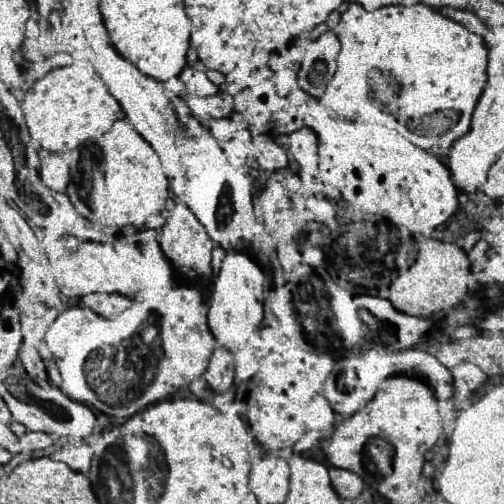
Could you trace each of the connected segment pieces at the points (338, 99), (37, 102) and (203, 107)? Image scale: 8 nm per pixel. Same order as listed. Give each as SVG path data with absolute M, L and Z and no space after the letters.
M351 4L341 16L335 36L341 44L339 70L321 96L321 104L333 116L389 126L417 148L425 148L435 156L445 156L451 144L467 134L471 112L487 82L487 50L477 34L425 4L385 6L375 12L365 12L361 6Z
M73 64L47 72L27 92L23 112L31 140L35 140L39 148L55 154L65 154L79 148L83 142L105 134L113 122L123 118L119 104L89 64Z
M183 94L181 98L189 104L189 108L193 108L193 114L201 122L211 122L211 120L227 118L233 112L233 96L229 96L229 94L225 94L225 98L219 96L219 94L207 96L207 98L195 98L195 96Z

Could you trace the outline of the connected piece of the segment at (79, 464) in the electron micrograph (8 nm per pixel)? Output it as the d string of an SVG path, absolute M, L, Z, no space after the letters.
M87 444L83 446L75 446L75 448L63 448L59 454L55 454L55 460L67 464L73 472L81 472L87 474L89 466L91 466L91 448Z

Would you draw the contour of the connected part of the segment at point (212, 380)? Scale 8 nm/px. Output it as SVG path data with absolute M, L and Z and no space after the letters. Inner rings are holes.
M215 348L209 366L203 374L203 382L215 394L225 394L233 386L233 364L235 358L223 348Z

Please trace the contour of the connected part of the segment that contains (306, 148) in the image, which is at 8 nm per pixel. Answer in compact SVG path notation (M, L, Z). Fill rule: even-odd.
M301 128L289 136L289 150L293 158L305 166L317 162L317 136L309 128Z

